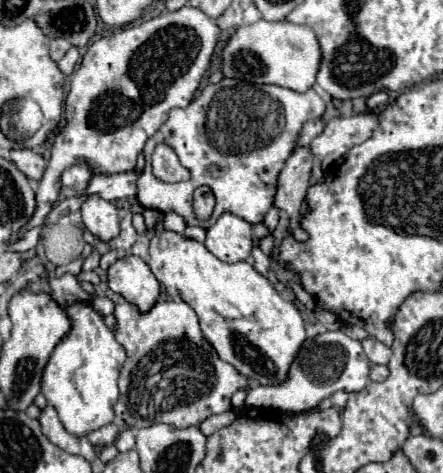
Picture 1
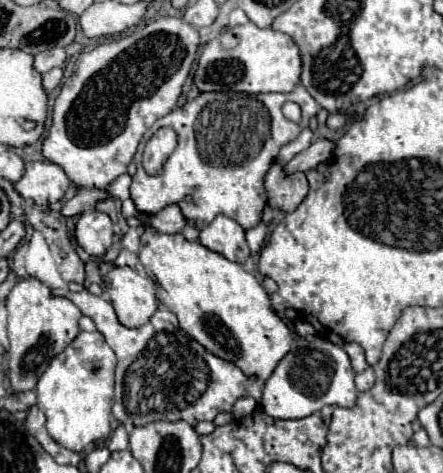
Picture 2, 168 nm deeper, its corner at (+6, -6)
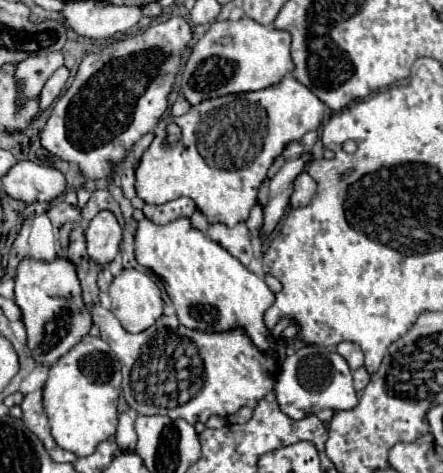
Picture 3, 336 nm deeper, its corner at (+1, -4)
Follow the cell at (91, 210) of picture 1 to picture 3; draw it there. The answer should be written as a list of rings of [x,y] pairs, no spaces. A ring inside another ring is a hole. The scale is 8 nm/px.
[[[103,210],[99,212],[91,222],[89,228],[85,230],[87,236],[87,252],[97,264],[109,264],[121,244],[121,226],[115,220],[113,212]]]

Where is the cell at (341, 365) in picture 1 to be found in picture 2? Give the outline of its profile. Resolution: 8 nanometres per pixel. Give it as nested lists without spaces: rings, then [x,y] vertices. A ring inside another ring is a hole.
[[[316,338],[302,348],[294,348],[280,360],[280,364],[262,388],[262,398],[258,406],[272,418],[294,420],[320,412],[326,404],[350,408],[356,404],[356,396],[358,390],[354,386],[354,370],[350,366],[346,350],[332,344],[330,340]]]

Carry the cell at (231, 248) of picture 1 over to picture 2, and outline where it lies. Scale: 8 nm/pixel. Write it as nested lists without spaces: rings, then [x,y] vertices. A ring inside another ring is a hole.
[[[216,216],[200,232],[200,244],[238,264],[244,264],[250,254],[242,226],[228,216]]]

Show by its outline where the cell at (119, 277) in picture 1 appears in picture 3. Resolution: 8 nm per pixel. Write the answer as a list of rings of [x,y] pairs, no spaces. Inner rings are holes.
[[[123,270],[109,286],[111,312],[127,332],[143,332],[163,314],[159,286],[139,270]]]

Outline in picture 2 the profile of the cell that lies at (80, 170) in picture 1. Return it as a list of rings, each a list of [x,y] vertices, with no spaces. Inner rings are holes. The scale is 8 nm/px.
[[[26,162],[26,174],[16,182],[16,190],[24,198],[32,198],[34,204],[58,202],[70,186],[66,172],[50,162]]]

